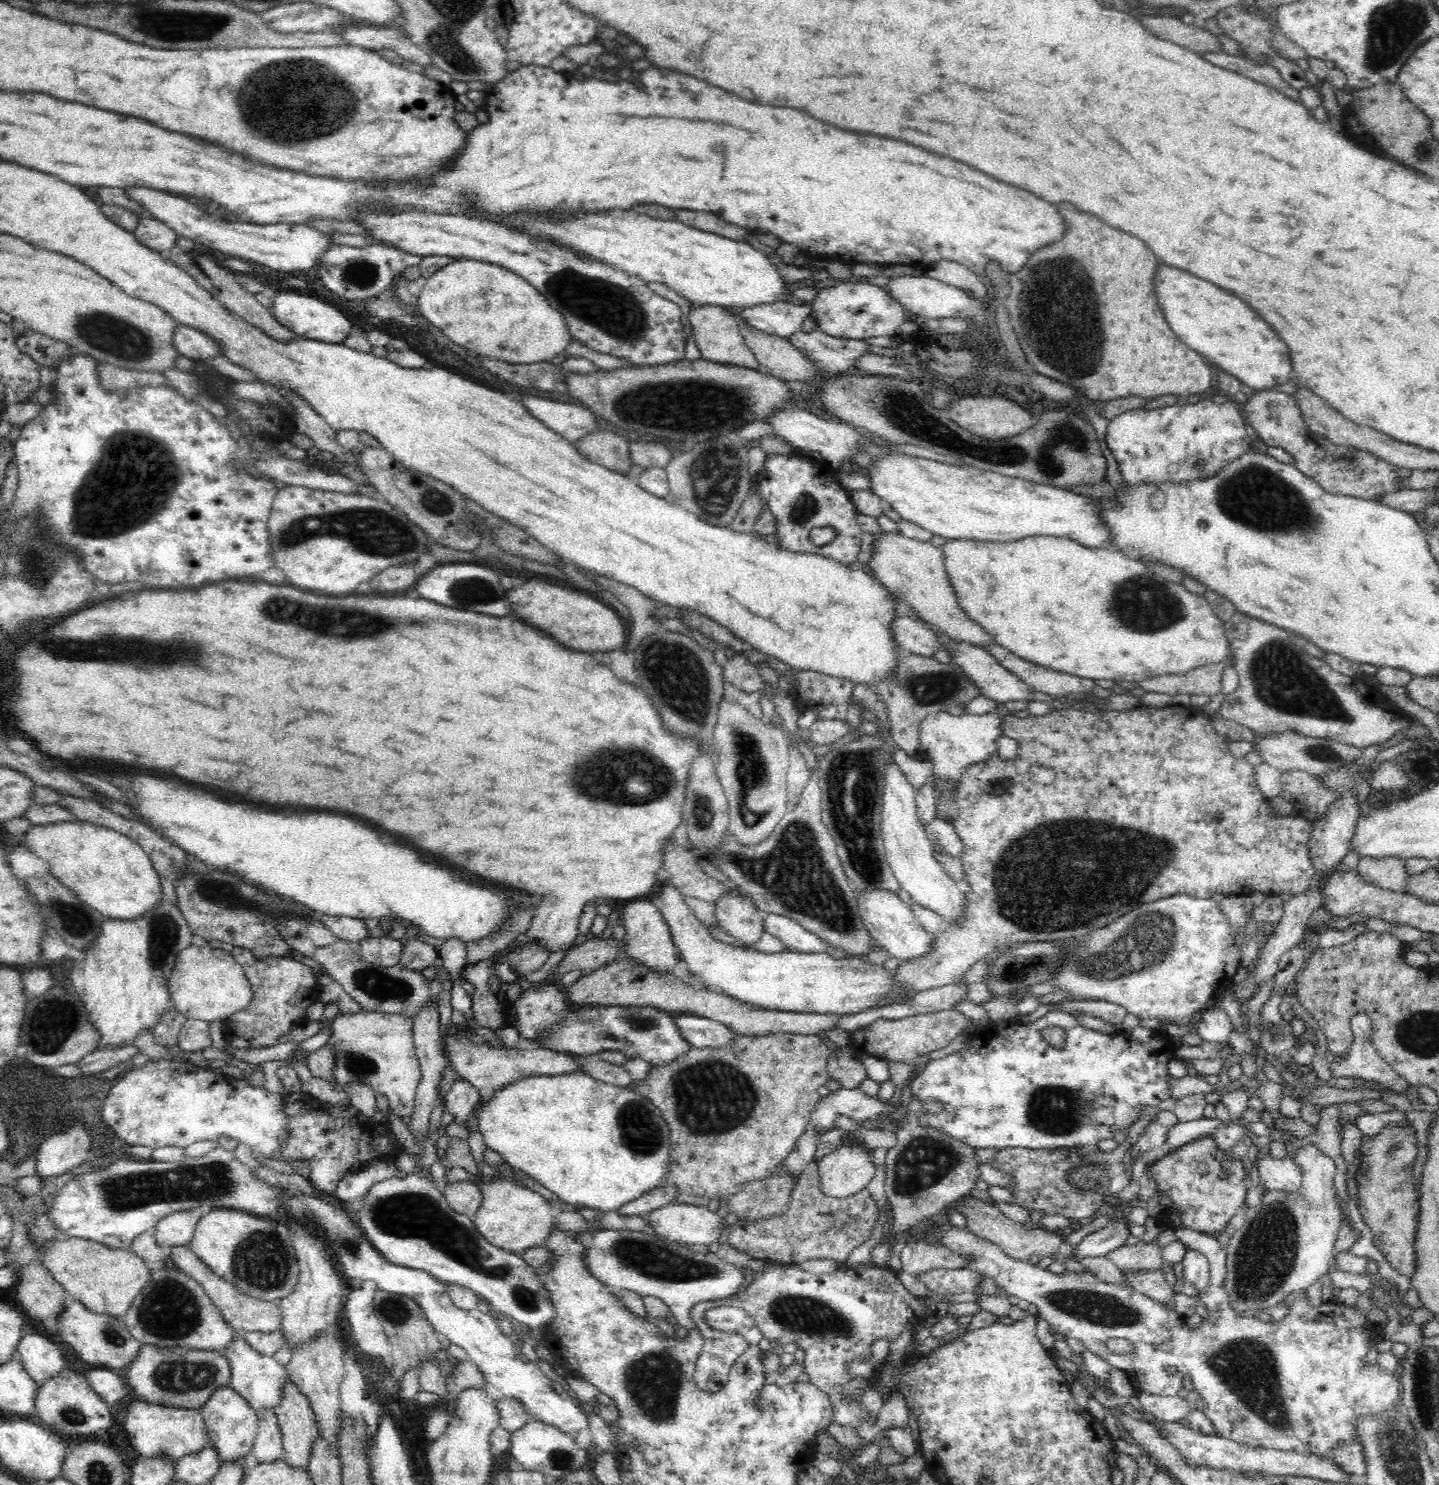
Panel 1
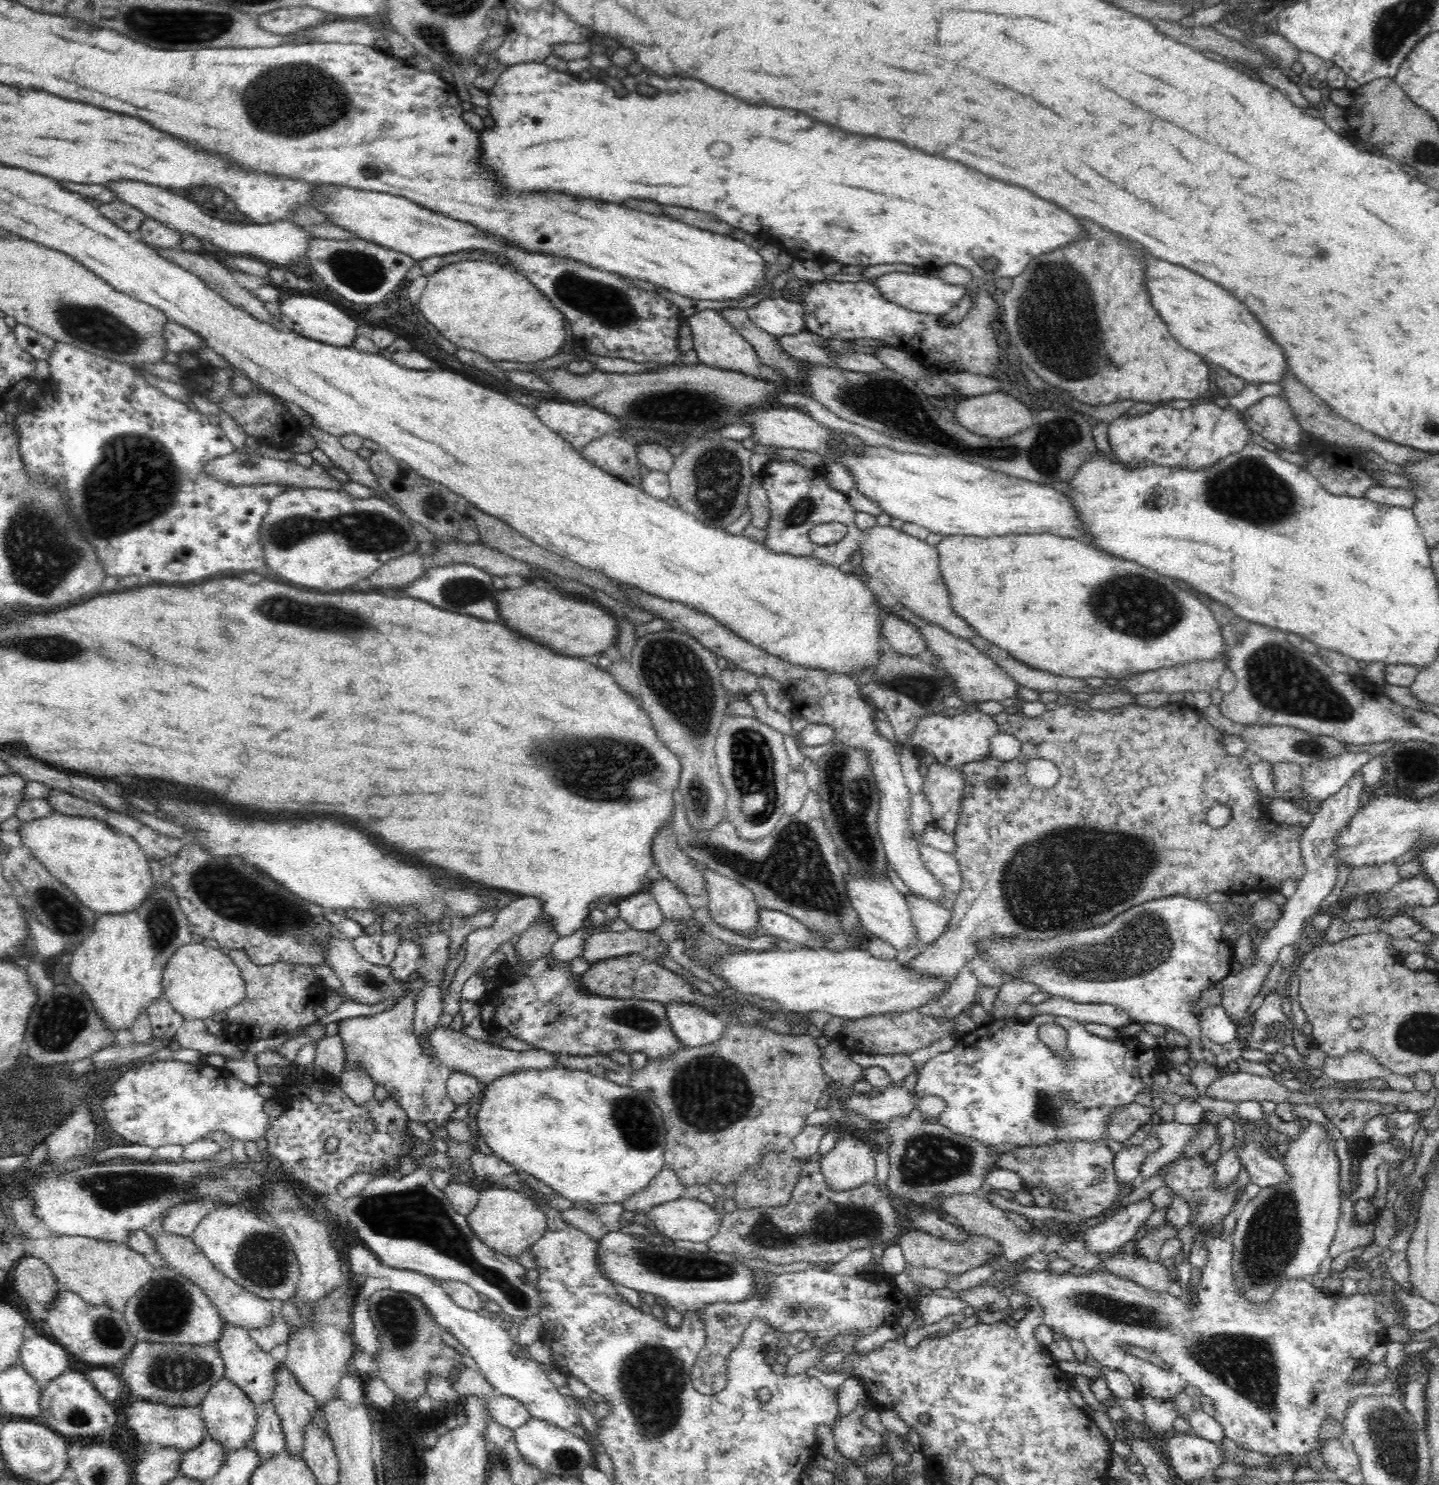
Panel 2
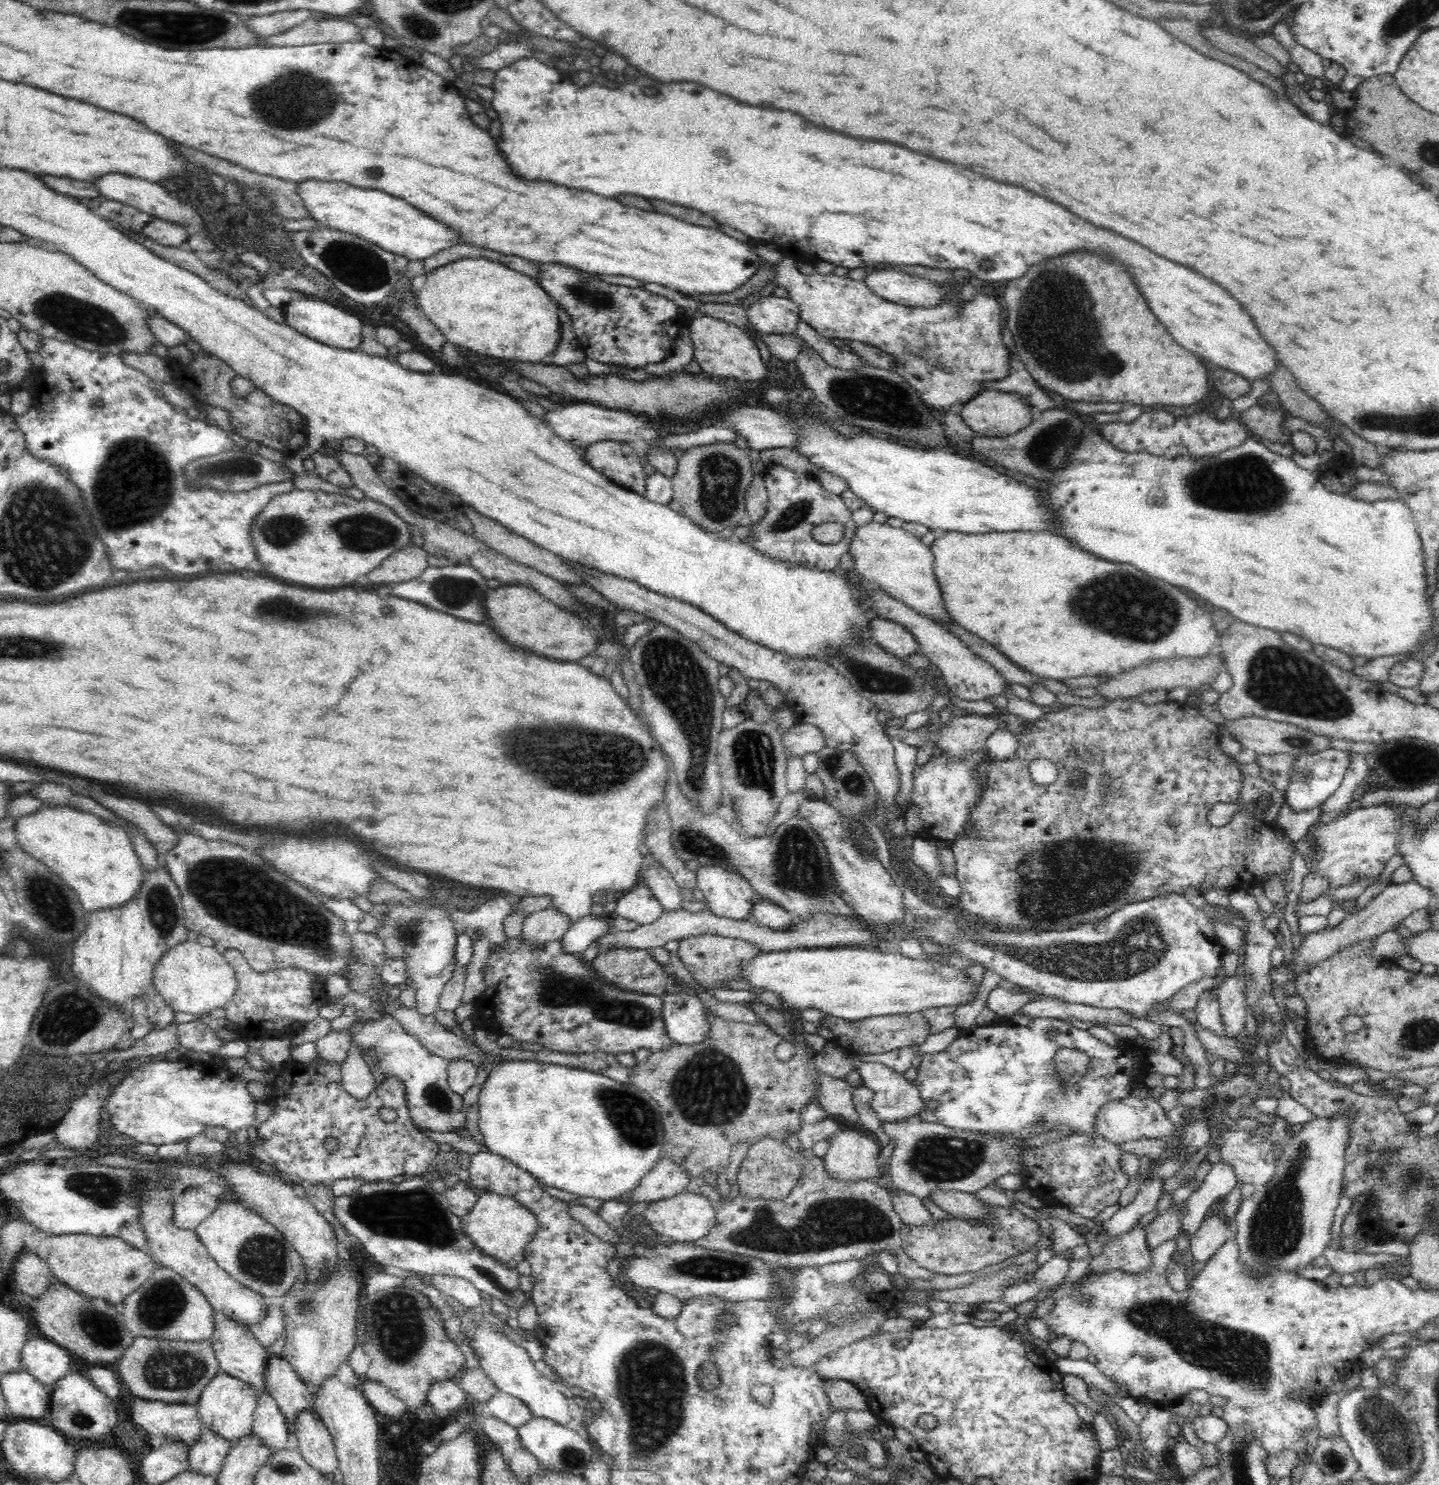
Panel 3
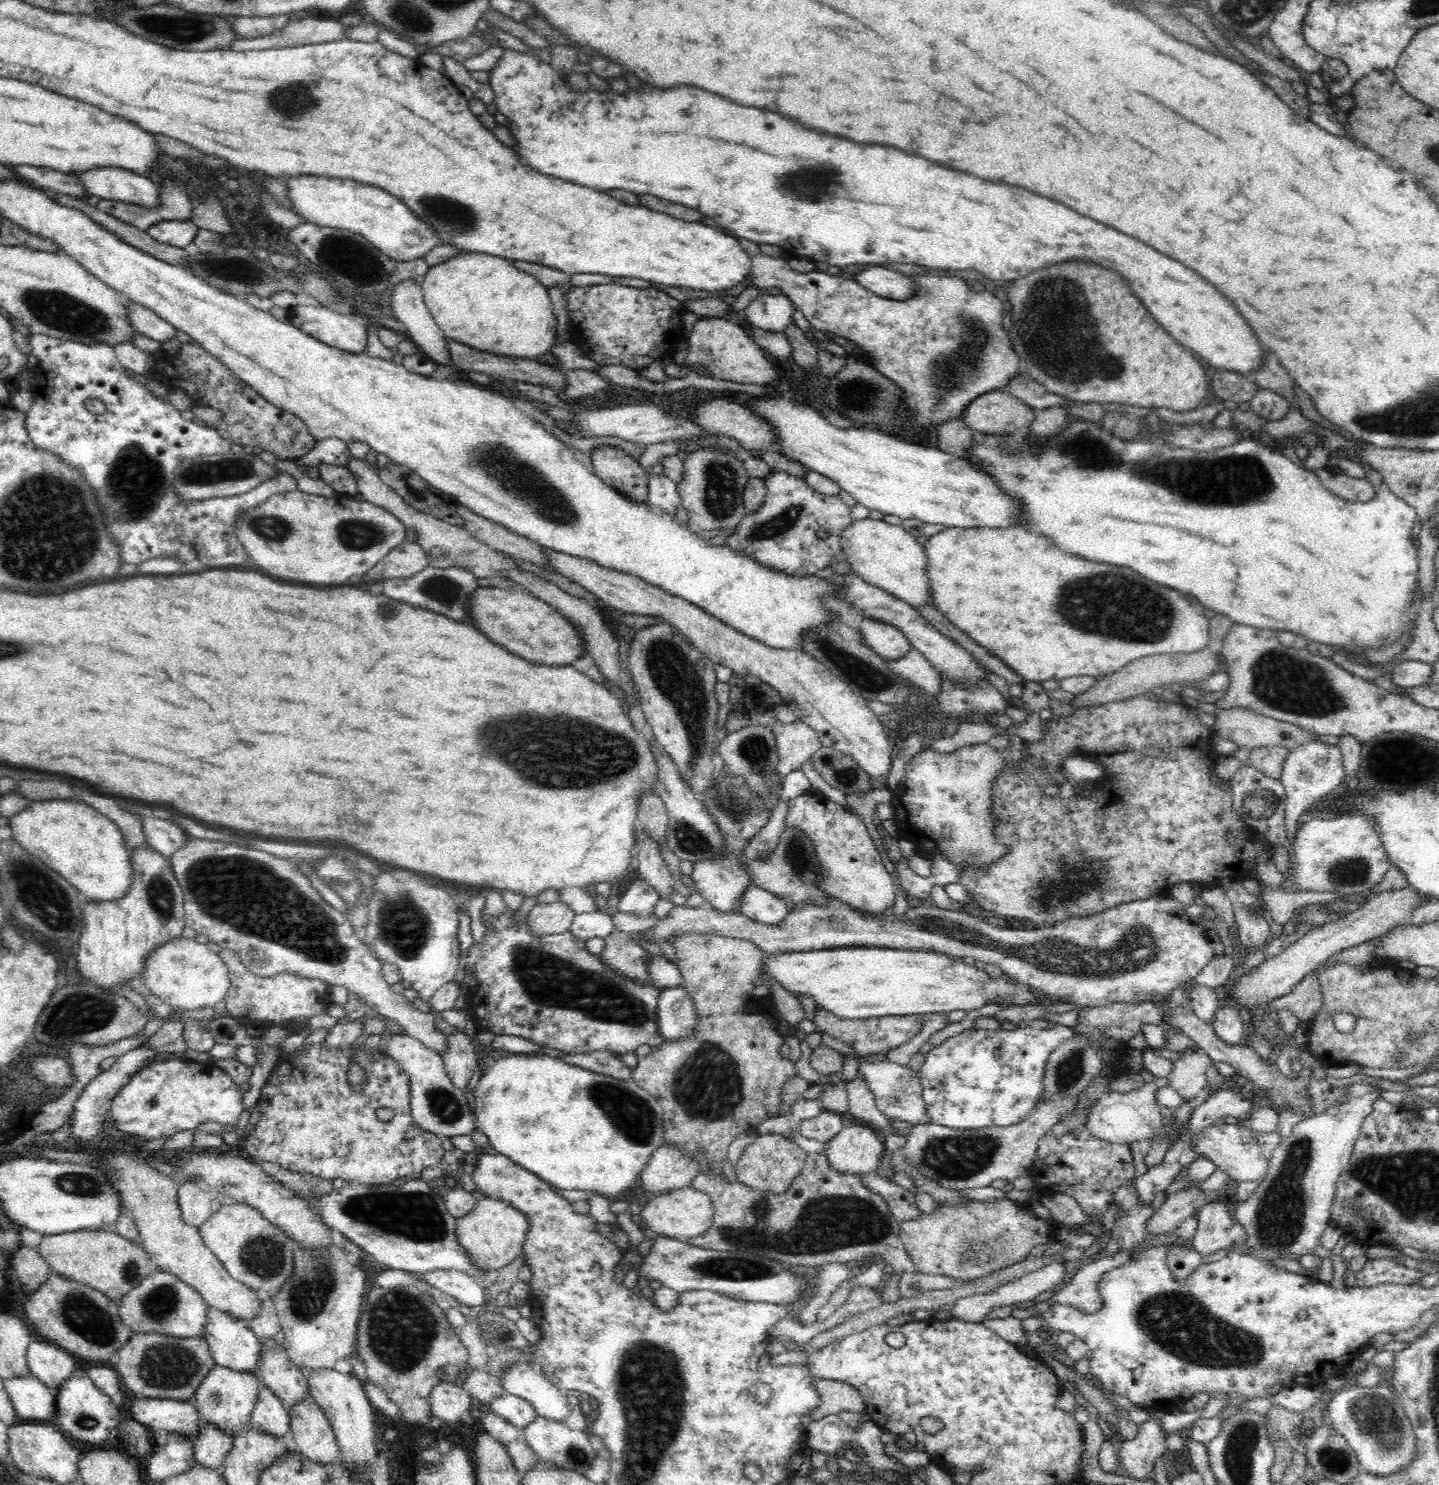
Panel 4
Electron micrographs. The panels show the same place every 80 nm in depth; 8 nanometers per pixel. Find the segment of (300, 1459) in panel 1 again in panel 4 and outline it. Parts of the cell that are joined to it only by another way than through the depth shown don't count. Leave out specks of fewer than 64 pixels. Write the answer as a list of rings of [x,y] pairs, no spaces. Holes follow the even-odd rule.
[[[273,1338],[260,1344],[260,1363],[254,1372],[262,1385],[268,1387],[288,1409],[309,1398],[308,1372],[294,1365],[288,1352]]]

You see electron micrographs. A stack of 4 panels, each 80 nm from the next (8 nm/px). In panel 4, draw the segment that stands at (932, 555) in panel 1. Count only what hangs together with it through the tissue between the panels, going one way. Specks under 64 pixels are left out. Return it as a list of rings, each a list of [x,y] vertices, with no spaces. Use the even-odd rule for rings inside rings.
[[[880,519],[852,520],[844,530],[842,552],[852,567],[852,573],[862,577],[868,584],[885,590],[888,594],[907,602],[914,608],[932,603],[932,591],[928,585],[924,545],[918,544],[902,525],[891,525]]]

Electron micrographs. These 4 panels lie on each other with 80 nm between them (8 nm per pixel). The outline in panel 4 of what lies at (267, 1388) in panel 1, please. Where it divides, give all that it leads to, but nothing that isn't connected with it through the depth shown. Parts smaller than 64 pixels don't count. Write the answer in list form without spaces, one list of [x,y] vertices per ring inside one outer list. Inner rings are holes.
[[[208,1307],[208,1324],[204,1328],[204,1338],[216,1365],[230,1370],[254,1373],[260,1363],[260,1344],[257,1334],[251,1329],[249,1321],[233,1317],[214,1307]]]

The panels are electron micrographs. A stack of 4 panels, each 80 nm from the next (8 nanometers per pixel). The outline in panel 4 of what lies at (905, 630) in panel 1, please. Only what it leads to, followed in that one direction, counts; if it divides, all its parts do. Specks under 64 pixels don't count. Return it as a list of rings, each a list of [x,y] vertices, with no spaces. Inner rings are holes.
[[[865,618],[859,628],[866,645],[874,649],[880,657],[888,660],[898,660],[908,654],[913,648],[908,637],[898,630],[894,625]]]

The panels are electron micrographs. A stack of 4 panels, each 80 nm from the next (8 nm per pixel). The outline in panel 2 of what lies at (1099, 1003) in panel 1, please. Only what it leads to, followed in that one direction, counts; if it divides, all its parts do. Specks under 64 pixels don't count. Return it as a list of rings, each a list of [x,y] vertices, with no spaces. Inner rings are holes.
[[[1051,997],[1050,1000],[1046,1000],[1044,1004],[1038,1004],[1033,1006],[1034,1014],[1054,1014],[1056,1016],[1068,1017],[1070,1020],[1075,1020],[1085,1023],[1096,1023],[1106,1025],[1117,1029],[1120,1026],[1129,1026],[1130,1024],[1136,1023],[1131,1020],[1127,1012],[1123,1009],[1115,1007],[1109,1004],[1098,1004],[1098,1003],[1077,1003],[1071,1000],[1066,1000],[1062,997]]]

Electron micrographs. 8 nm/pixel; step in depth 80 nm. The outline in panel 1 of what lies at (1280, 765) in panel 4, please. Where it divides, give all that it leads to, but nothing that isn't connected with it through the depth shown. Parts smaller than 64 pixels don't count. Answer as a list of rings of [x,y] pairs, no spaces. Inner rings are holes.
[[[1295,771],[1283,774],[1281,796],[1294,805],[1297,816],[1316,822],[1325,818],[1341,793],[1329,790],[1319,777]]]

